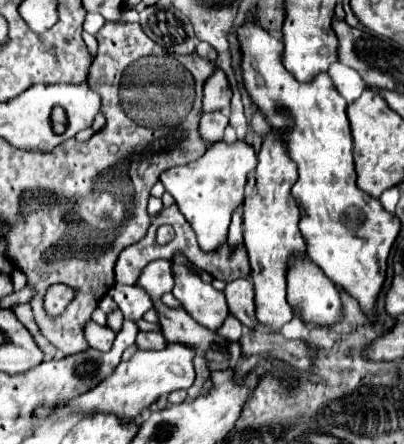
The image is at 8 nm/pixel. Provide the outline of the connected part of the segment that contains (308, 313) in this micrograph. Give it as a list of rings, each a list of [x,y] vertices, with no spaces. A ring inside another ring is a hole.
[[[293,258],[287,274],[287,298],[295,306],[297,314],[309,324],[331,324],[341,316],[341,298],[333,282],[315,266],[309,258]]]

